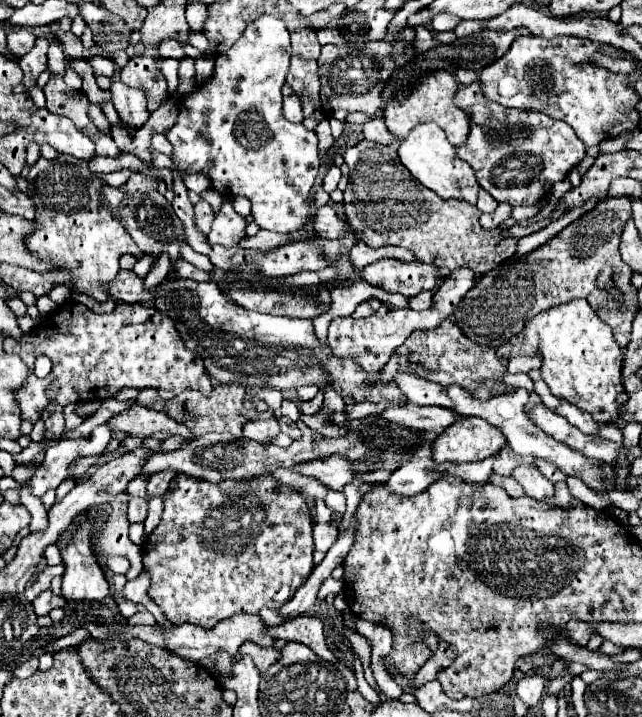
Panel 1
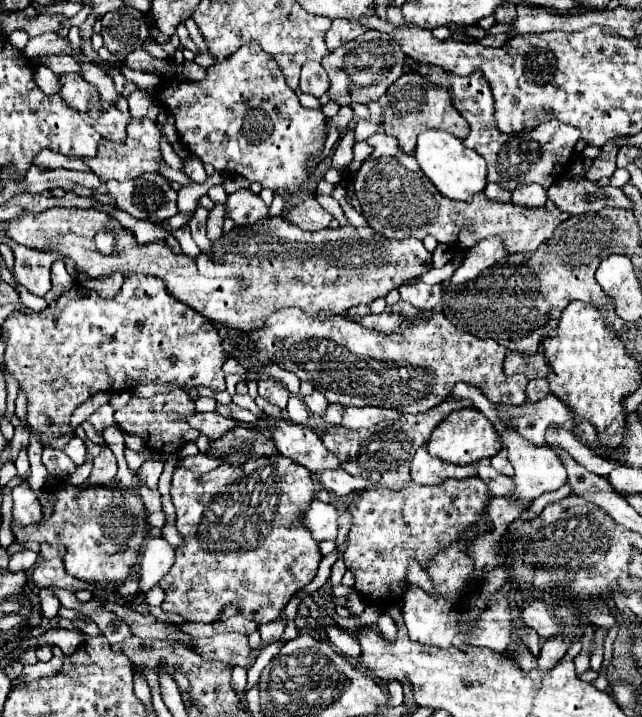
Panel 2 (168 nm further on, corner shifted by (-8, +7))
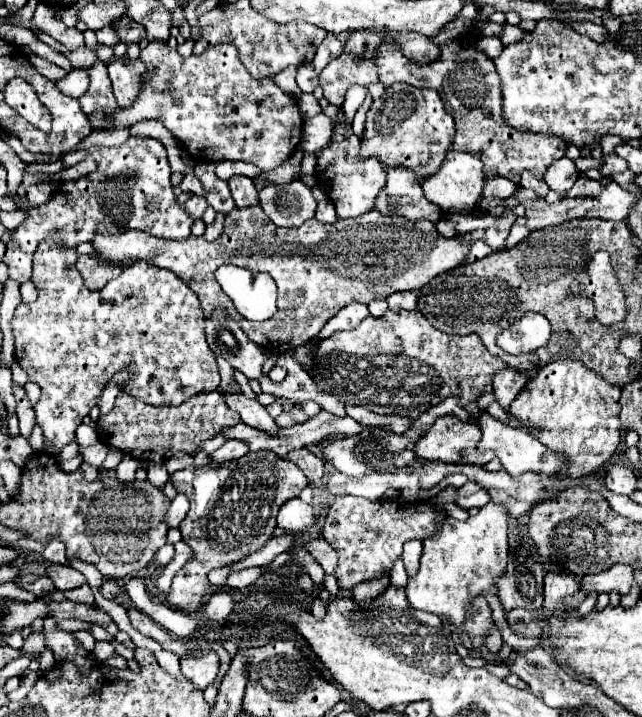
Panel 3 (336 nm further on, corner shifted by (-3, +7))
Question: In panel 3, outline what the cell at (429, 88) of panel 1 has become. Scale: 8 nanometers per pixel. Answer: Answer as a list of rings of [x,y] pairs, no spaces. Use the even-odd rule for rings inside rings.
[[[393,84],[377,98],[367,112],[365,132],[361,138],[361,158],[377,158],[385,168],[409,168],[419,180],[429,178],[439,170],[445,152],[455,136],[453,118],[445,112],[435,90],[413,88],[409,84]]]

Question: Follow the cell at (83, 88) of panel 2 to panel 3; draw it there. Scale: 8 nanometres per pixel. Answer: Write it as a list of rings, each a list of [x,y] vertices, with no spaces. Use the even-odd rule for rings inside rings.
[[[99,62],[91,70],[87,70],[87,74],[91,80],[89,90],[87,90],[87,94],[83,94],[79,98],[83,112],[91,114],[99,108],[117,108],[115,96],[111,92],[111,80],[107,76],[107,66],[103,62]]]

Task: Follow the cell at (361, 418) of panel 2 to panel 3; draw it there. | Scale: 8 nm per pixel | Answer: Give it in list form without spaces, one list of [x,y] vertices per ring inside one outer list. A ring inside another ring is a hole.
[[[319,412],[315,418],[307,420],[305,424],[295,424],[291,428],[285,428],[283,432],[279,434],[263,434],[261,430],[255,430],[243,422],[239,422],[237,426],[233,428],[225,428],[223,434],[229,436],[229,438],[237,438],[237,440],[243,440],[249,444],[249,450],[257,452],[257,450],[271,450],[275,452],[277,456],[287,456],[291,450],[297,450],[297,448],[303,448],[303,446],[311,446],[315,442],[321,442],[327,438],[327,434],[339,434],[339,436],[353,436],[359,432],[359,422],[355,422],[353,418],[345,416],[345,418],[339,418],[339,416],[333,416],[329,412]]]

